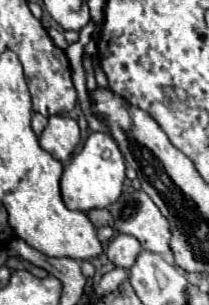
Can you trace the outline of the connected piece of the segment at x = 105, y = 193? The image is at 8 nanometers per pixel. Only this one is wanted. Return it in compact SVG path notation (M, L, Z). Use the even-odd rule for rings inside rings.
M93 132L83 144L81 152L75 154L71 162L65 166L61 176L61 194L71 210L87 212L93 208L109 208L121 196L123 180L125 180L125 162L117 142L113 140L111 134Z

